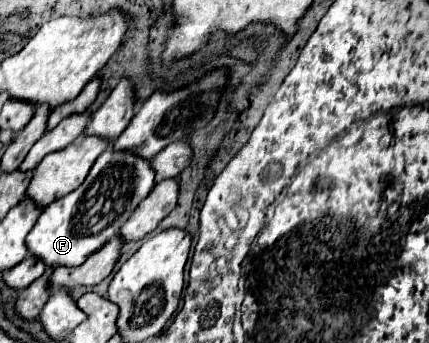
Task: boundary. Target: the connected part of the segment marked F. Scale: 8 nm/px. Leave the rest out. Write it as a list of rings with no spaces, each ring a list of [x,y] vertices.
[[[106,150],[70,196],[54,200],[50,208],[44,208],[26,238],[26,246],[36,258],[44,260],[46,266],[78,266],[118,234],[152,188],[154,168],[150,168],[150,160],[126,150]]]

